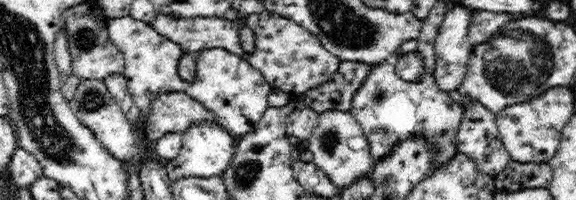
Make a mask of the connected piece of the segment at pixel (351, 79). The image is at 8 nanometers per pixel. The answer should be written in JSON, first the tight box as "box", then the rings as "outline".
{"box":[298,61,376,114],"outline":[[[340,61],[330,80],[298,95],[298,99],[318,114],[332,110],[350,112],[356,90],[367,79],[374,65],[376,63]]]}

